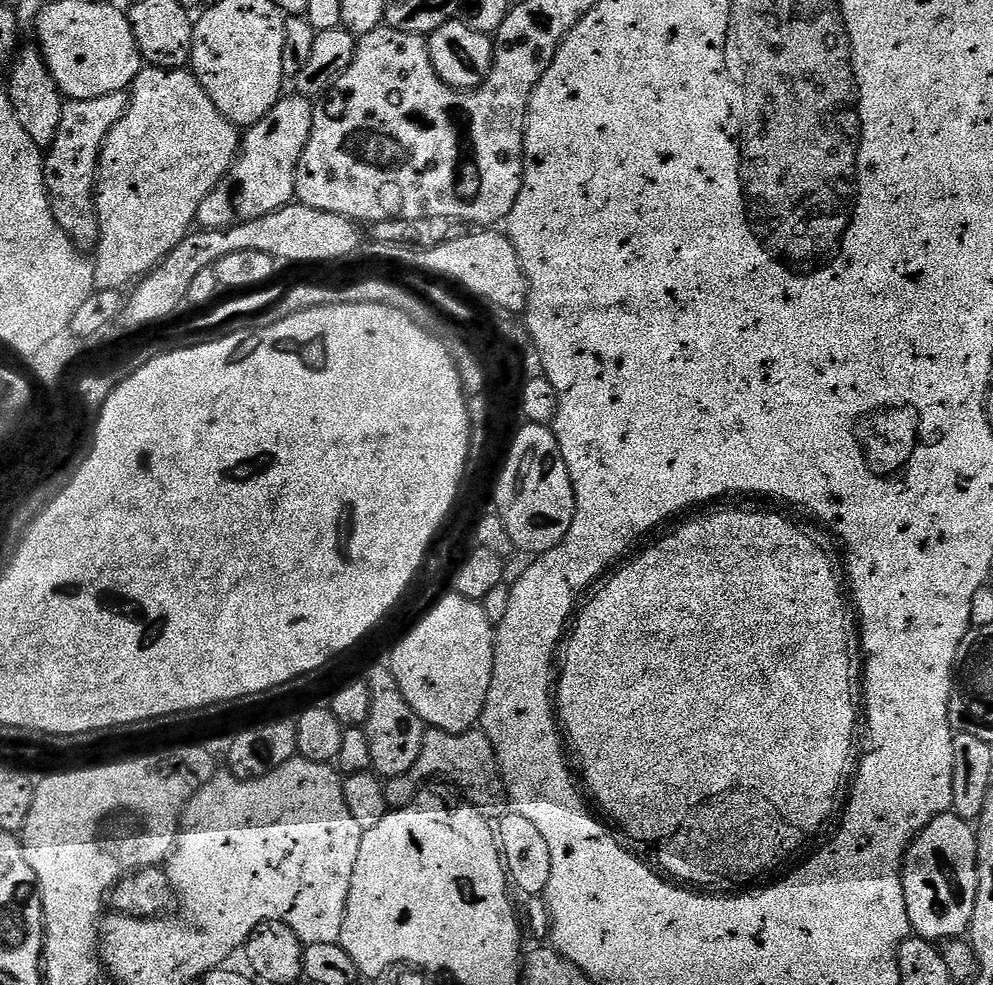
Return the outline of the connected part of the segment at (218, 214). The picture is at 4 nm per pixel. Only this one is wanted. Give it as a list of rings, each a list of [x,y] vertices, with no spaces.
[[[299,94],[285,95],[257,124],[251,125],[243,133],[240,150],[236,153],[236,160],[231,170],[221,180],[220,185],[198,206],[196,224],[200,228],[229,228],[232,224],[250,222],[254,218],[262,218],[262,214],[270,214],[279,208],[296,200],[296,171],[298,162],[302,158],[302,150],[310,138],[312,129],[313,101],[307,96]]]

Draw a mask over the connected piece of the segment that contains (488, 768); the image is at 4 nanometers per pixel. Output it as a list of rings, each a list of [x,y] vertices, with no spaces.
[[[428,728],[424,734],[422,750],[418,754],[418,762],[414,762],[414,766],[406,774],[385,783],[384,793],[389,809],[405,808],[415,798],[418,786],[433,778],[455,786],[464,799],[484,816],[496,818],[505,811],[506,793],[496,766],[496,752],[483,731],[443,732],[437,728]]]

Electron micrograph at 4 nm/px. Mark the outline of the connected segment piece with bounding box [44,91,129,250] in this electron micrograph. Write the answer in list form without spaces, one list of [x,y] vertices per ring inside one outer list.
[[[127,91],[114,94],[102,94],[102,98],[93,100],[68,100],[62,110],[62,118],[58,122],[58,134],[54,142],[46,150],[44,158],[44,189],[48,191],[48,201],[54,214],[54,222],[71,238],[74,246],[81,250],[92,250],[100,238],[100,227],[96,218],[96,169],[100,166],[100,151],[110,130],[124,117],[128,108],[129,93]]]

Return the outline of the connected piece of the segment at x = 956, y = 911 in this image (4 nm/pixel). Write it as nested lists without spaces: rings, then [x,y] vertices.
[[[949,810],[930,821],[904,853],[902,886],[912,931],[923,940],[947,942],[967,933],[974,913],[976,828]]]

